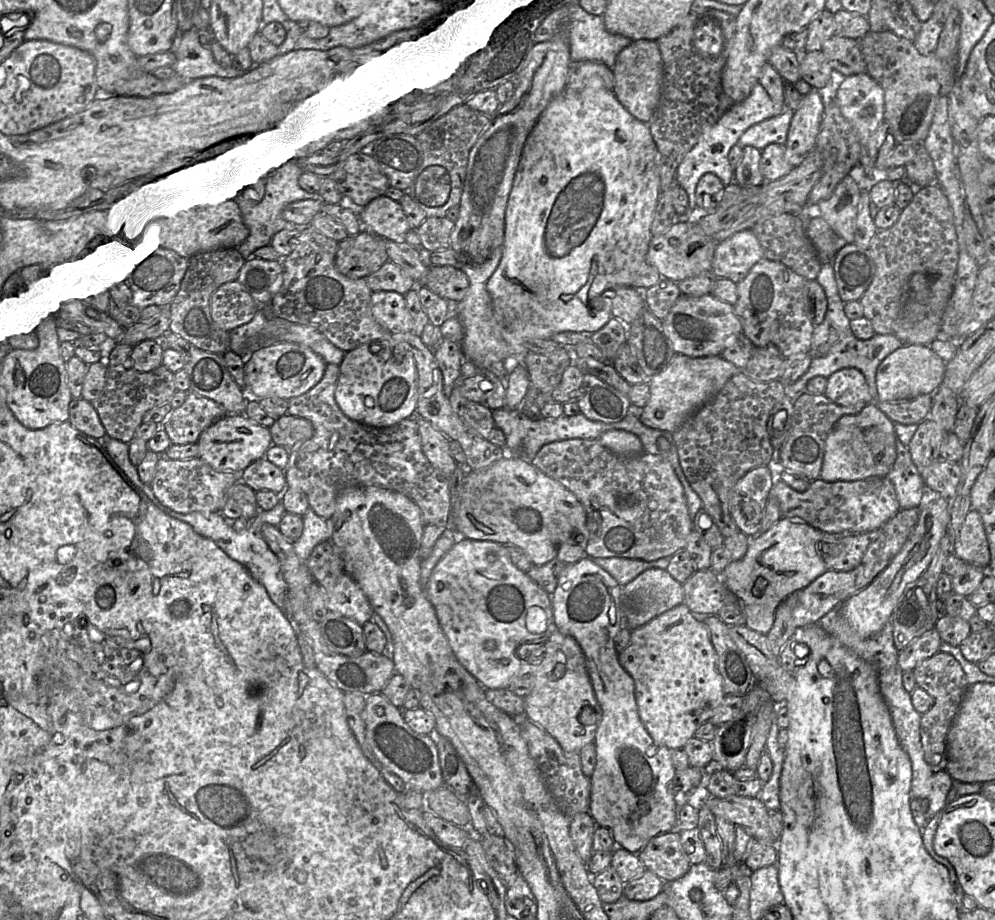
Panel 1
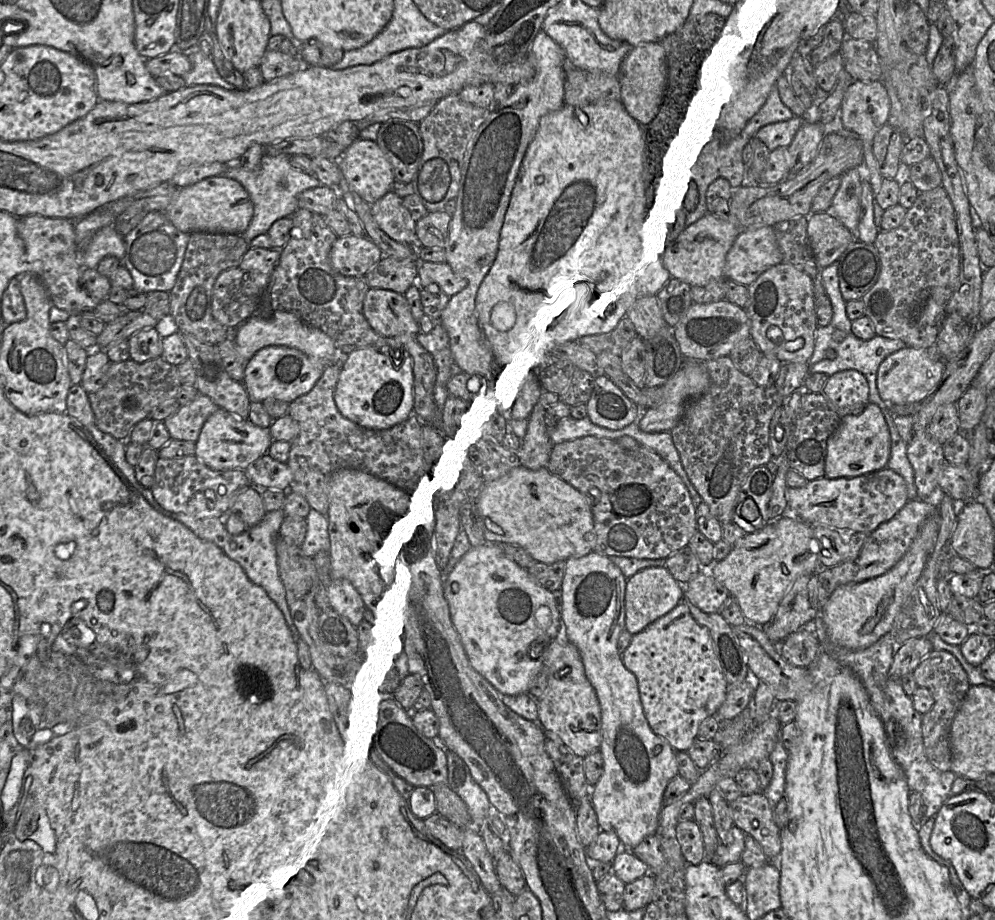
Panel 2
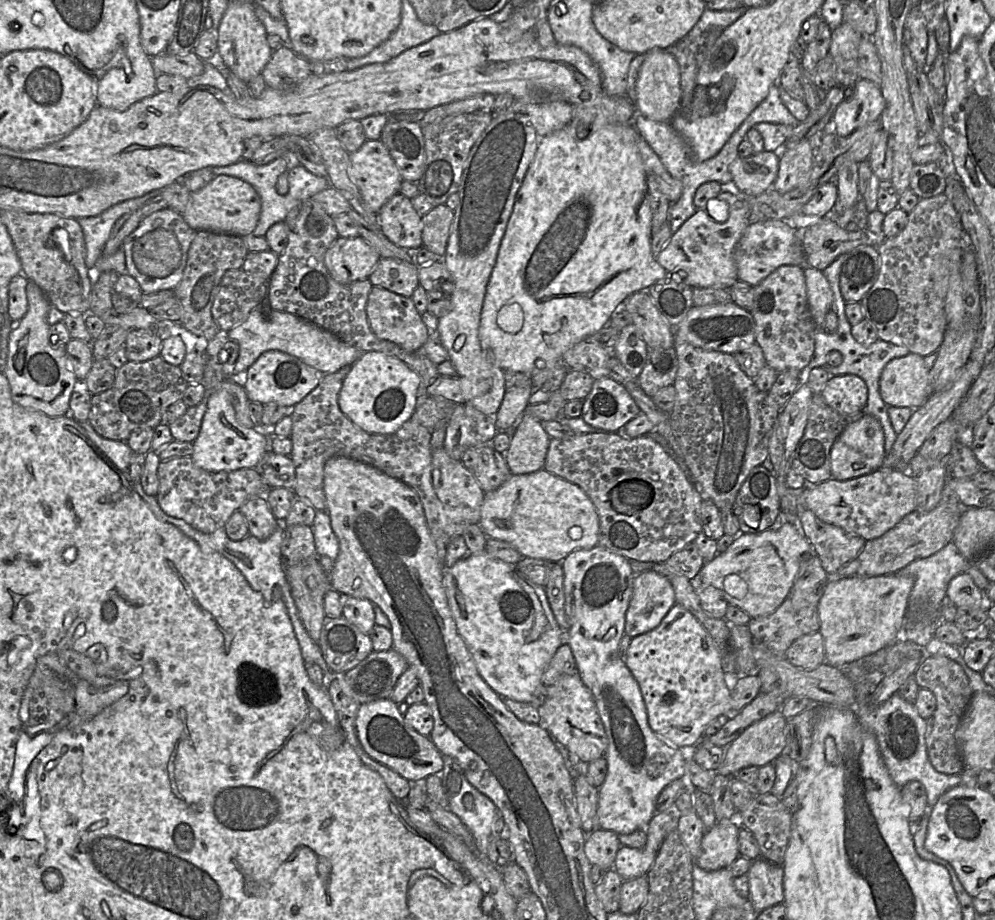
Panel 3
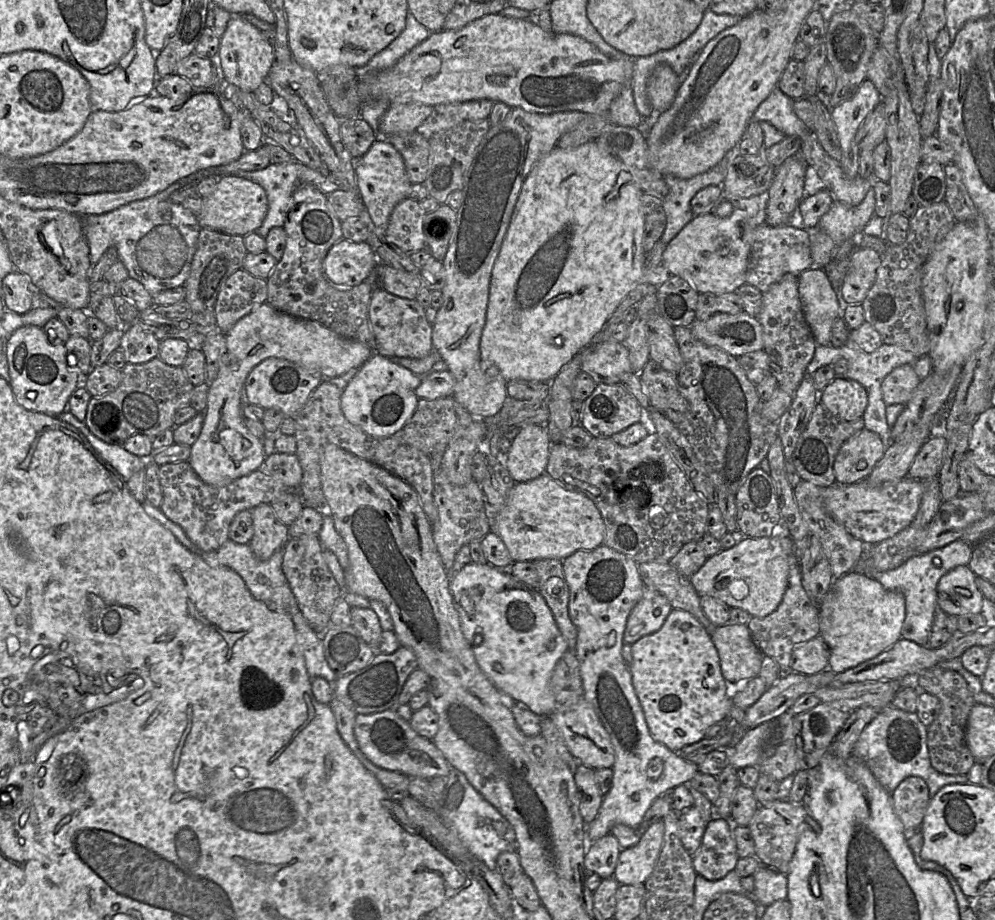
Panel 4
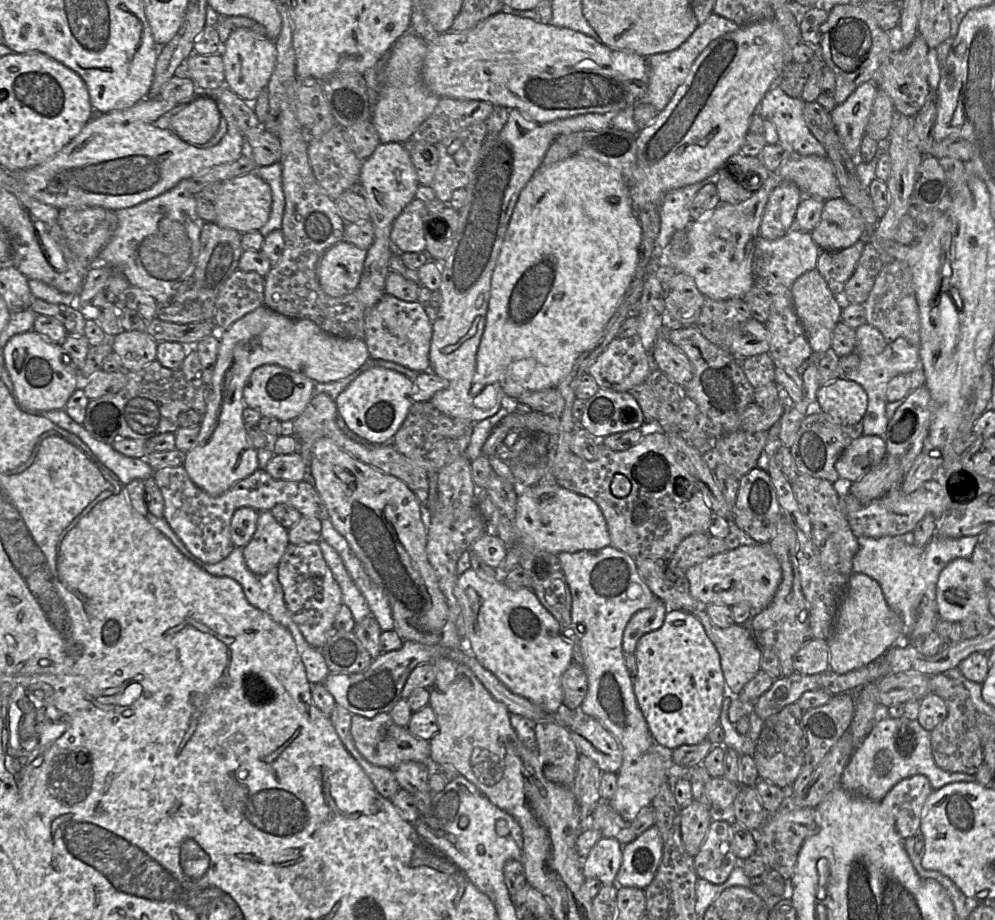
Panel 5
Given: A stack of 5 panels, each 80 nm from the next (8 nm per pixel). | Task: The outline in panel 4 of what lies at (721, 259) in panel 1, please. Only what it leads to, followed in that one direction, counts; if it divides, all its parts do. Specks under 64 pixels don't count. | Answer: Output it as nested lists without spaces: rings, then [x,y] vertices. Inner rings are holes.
[[[799,222],[778,227],[762,223],[754,231],[748,255],[746,283],[764,293],[785,274],[790,273],[799,276],[803,271],[812,266],[809,230],[802,227]]]

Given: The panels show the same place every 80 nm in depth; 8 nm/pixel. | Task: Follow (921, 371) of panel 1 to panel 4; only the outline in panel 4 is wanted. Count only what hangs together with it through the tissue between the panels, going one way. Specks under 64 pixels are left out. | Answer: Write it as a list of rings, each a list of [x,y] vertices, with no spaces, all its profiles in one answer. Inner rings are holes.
[[[905,364],[895,368],[885,377],[881,385],[885,404],[905,405],[920,382],[913,365]]]

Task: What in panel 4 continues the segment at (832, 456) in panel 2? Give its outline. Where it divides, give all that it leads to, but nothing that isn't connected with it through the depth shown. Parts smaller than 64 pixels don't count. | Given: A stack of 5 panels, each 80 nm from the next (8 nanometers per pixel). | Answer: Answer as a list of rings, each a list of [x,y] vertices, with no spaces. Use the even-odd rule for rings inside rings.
[[[866,428],[852,435],[834,460],[836,483],[851,484],[866,479],[885,450],[880,436]]]

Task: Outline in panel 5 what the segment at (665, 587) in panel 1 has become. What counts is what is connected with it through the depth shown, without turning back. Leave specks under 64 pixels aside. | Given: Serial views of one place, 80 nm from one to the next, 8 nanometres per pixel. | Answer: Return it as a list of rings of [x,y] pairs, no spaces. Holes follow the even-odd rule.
[[[658,598],[650,606],[634,613],[623,632],[623,651],[633,654],[638,640],[644,634],[659,629],[667,612],[665,603]]]

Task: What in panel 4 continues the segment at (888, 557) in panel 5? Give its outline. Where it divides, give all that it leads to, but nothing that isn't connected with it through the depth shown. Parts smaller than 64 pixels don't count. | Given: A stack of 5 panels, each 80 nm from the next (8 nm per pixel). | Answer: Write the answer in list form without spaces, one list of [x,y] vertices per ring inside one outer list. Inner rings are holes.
[[[958,539],[944,547],[913,556],[899,567],[883,572],[870,570],[862,573],[879,581],[887,590],[900,591],[905,597],[905,619],[902,638],[925,646],[934,624],[937,606],[937,585],[940,578],[957,566],[968,565],[974,545]]]

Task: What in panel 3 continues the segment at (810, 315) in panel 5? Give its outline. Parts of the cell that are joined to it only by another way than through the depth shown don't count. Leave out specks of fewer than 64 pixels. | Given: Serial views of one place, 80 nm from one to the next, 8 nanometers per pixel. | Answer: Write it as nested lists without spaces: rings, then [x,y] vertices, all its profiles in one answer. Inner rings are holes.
[[[804,266],[809,311],[817,329],[824,330],[827,313],[833,309],[833,292],[822,271]]]

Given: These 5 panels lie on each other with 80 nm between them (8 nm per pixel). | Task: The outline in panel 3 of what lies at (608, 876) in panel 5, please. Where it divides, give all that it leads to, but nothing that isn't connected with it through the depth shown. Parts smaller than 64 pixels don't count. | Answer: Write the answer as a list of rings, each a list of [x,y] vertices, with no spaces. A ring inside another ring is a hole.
[[[596,827],[586,836],[584,851],[592,865],[609,870],[621,846],[617,833]]]

